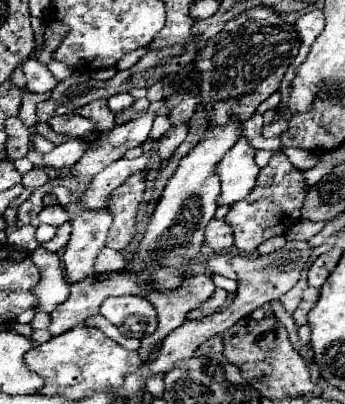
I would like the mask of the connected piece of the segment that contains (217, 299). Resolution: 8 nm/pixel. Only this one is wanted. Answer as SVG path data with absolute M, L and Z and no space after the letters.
M216 288L214 294L206 302L202 302L198 308L188 312L186 320L200 320L200 316L210 316L210 314L218 312L222 308L222 304L226 302L226 298L228 298L228 292L222 290L222 288Z

